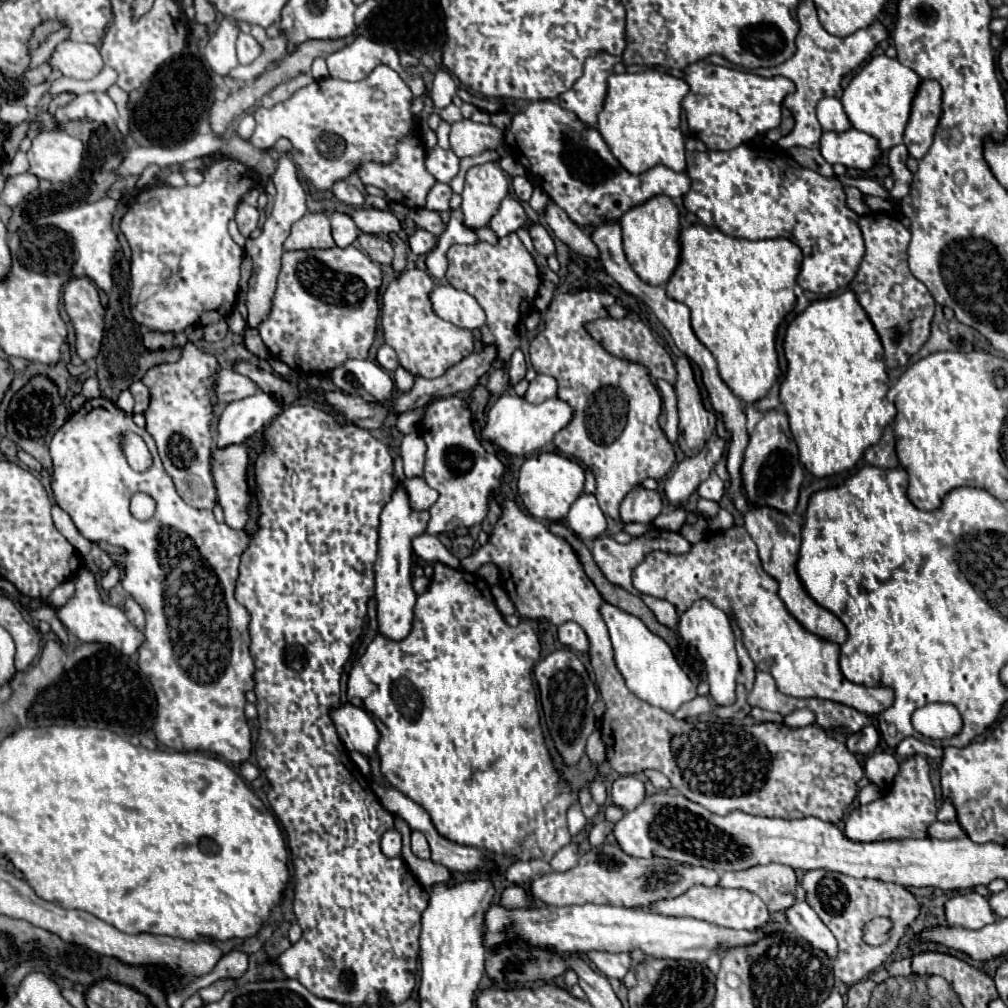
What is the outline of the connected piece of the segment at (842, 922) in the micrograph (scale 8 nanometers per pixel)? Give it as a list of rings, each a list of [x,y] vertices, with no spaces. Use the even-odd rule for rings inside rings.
[[[824,869],[806,871],[802,877],[802,887],[806,891],[806,903],[818,913],[824,925],[834,933],[838,939],[838,959],[834,961],[834,977],[852,985],[862,981],[870,973],[874,973],[896,949],[900,937],[904,935],[906,927],[918,917],[918,901],[916,897],[896,883],[884,883],[876,879],[856,879],[842,873],[832,873]],[[874,917],[892,917],[894,929],[888,941],[880,947],[864,943],[864,925]]]

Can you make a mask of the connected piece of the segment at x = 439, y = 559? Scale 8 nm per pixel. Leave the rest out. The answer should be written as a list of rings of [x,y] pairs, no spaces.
[[[424,533],[424,535],[420,535],[420,537],[416,537],[416,539],[412,541],[412,547],[414,547],[414,553],[416,553],[418,557],[422,557],[424,561],[428,561],[428,563],[446,563],[448,567],[454,567],[454,569],[462,571],[460,559],[454,557],[454,555],[438,541],[436,535]]]

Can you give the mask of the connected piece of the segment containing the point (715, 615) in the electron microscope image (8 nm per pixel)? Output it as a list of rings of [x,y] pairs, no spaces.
[[[700,599],[696,601],[686,613],[680,615],[680,637],[694,645],[700,653],[700,657],[704,659],[706,665],[706,673],[708,673],[708,685],[710,685],[710,697],[714,699],[716,705],[732,705],[736,701],[736,677],[740,671],[740,663],[736,657],[736,639],[734,639],[734,631],[730,625],[730,619],[724,611],[720,611],[718,607],[714,607],[710,601]]]

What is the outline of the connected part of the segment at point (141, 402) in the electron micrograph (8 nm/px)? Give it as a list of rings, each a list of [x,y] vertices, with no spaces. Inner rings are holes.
[[[138,381],[138,383],[132,383],[132,385],[130,385],[130,393],[132,393],[134,399],[136,399],[134,413],[144,413],[146,407],[148,407],[148,401],[150,401],[150,391],[148,391],[148,387],[146,387],[142,381]]]

